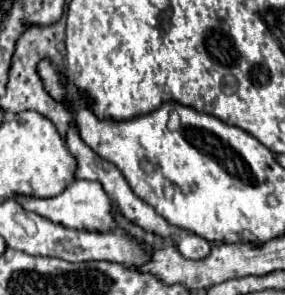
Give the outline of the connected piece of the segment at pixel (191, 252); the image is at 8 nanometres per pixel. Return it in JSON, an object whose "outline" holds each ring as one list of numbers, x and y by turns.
{"outline":[[186,233,182,237,182,241,178,243,178,251,186,257,186,259,204,259,210,255,210,243,194,233]]}

